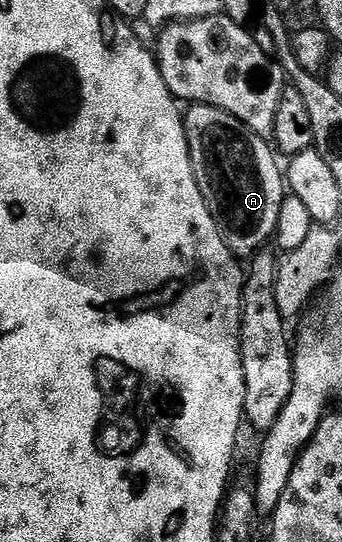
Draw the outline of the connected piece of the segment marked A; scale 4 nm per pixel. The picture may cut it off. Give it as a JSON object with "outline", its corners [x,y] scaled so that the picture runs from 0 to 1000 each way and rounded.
{"outline":[[[550,192],[535,208],[535,232],[576,345],[588,345],[588,360],[658,448],[690,476],[731,476],[778,454],[769,452],[778,445],[789,446],[801,439],[810,397],[822,397],[822,375],[833,362],[833,319],[807,277],[772,255],[754,253],[728,234],[716,234],[716,227],[670,212],[670,205],[646,205],[620,194]]]}

